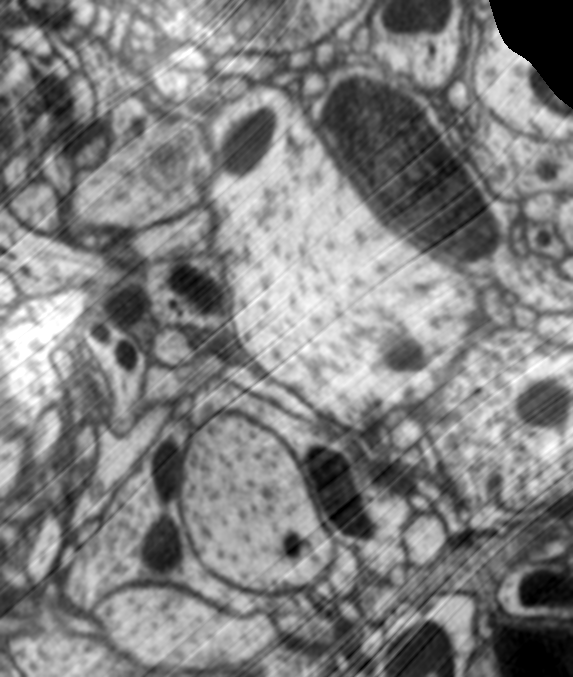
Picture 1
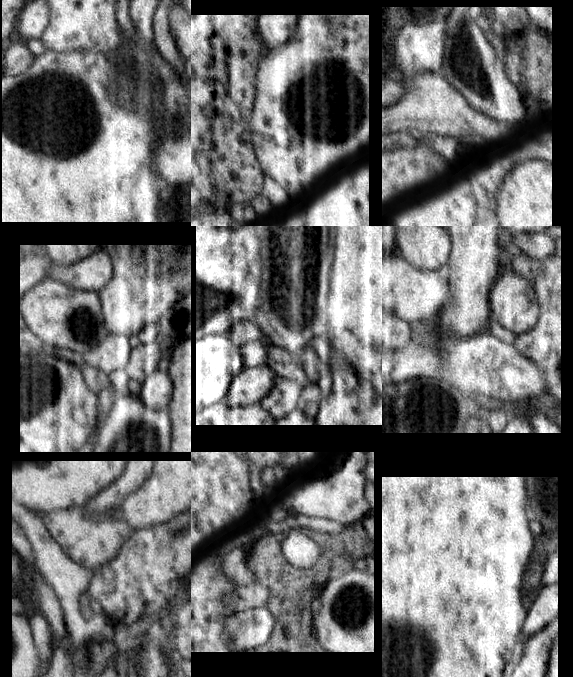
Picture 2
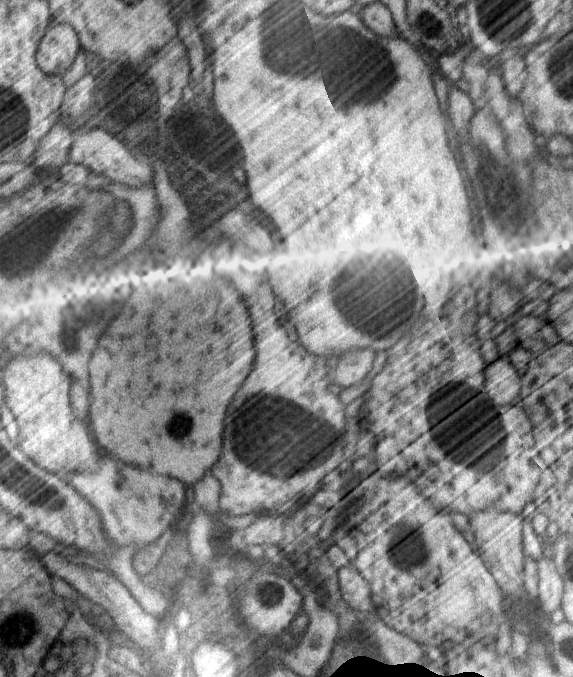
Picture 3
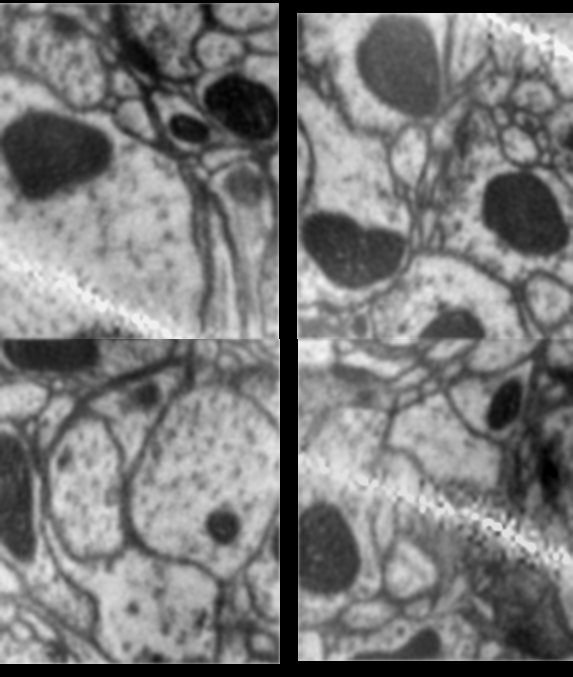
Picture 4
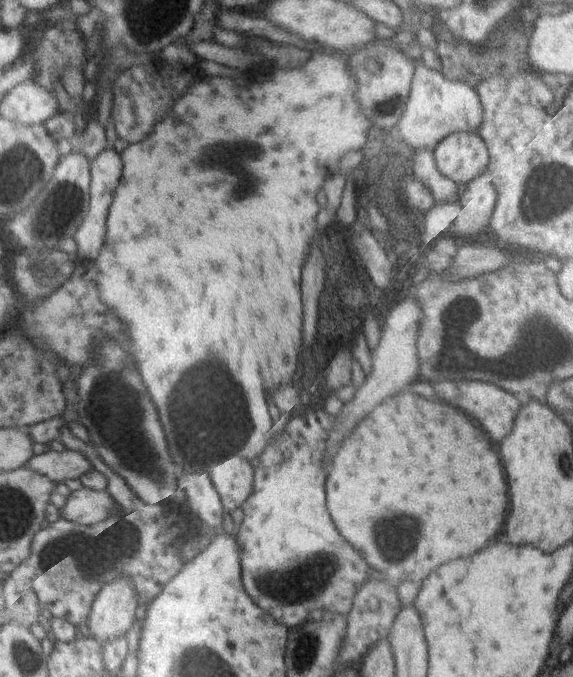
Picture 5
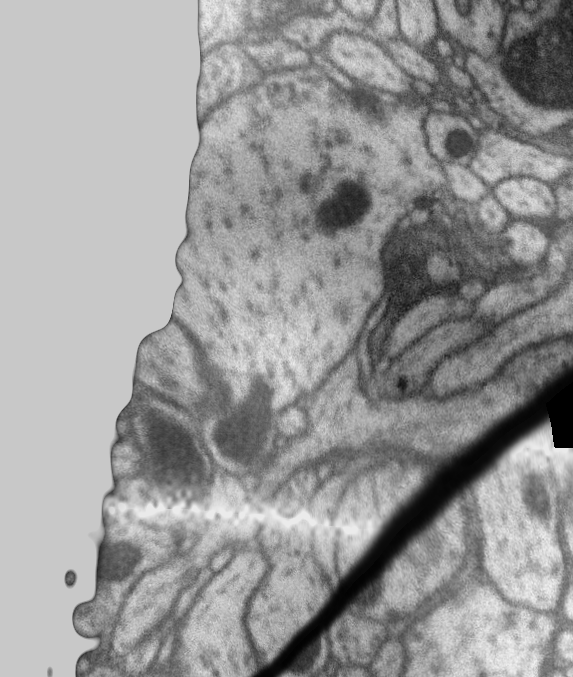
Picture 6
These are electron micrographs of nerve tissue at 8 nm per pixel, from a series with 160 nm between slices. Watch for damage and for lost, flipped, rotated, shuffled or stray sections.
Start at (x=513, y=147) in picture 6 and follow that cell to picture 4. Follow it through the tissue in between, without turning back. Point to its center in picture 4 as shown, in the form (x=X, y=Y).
(x=425, y=429)

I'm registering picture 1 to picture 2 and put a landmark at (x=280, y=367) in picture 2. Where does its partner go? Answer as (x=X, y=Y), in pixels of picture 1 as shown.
(x=514, y=273)

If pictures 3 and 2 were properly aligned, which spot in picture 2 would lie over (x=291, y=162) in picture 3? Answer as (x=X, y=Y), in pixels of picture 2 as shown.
(x=490, y=492)

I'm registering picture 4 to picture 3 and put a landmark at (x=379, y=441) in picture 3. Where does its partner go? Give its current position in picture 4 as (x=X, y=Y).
(x=436, y=249)

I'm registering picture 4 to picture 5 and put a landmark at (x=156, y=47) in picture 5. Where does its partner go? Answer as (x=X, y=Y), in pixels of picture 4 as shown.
(x=62, y=7)

